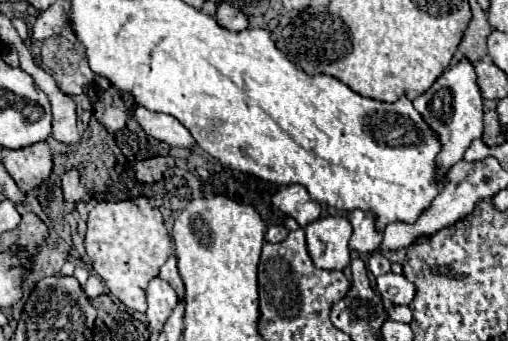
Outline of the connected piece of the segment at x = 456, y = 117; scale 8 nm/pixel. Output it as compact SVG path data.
M462 58L456 66L446 68L446 72L424 92L414 100L414 108L422 114L422 118L430 124L430 128L438 134L442 142L442 150L436 158L440 166L440 174L444 174L450 166L462 160L466 148L474 138L482 136L484 124L482 124L482 92L478 88L478 78L474 70L474 62L468 58Z

